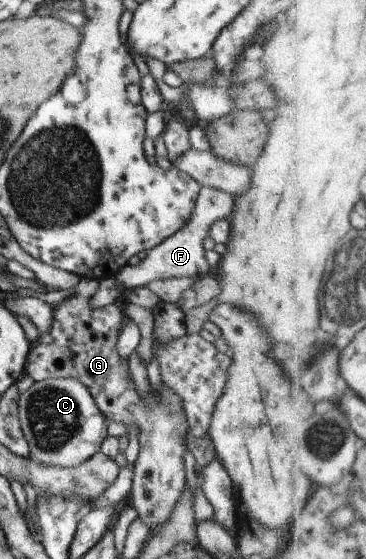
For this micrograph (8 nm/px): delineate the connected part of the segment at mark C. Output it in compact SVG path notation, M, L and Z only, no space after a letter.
M46 378L32 383L19 394L18 419L20 429L28 445L28 458L34 463L58 467L78 467L99 451L102 440L107 436L106 421L91 398L88 389L76 379Z

